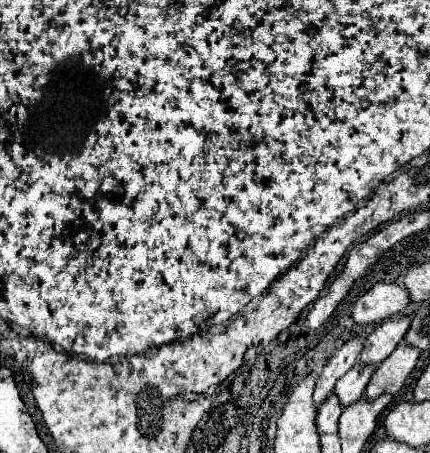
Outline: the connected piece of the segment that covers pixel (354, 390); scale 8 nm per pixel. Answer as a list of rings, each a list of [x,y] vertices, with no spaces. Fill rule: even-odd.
[[[356,363],[344,377],[340,377],[340,381],[334,387],[334,393],[338,395],[342,407],[354,405],[364,395],[364,389],[366,389],[374,369],[376,369],[374,365]]]

